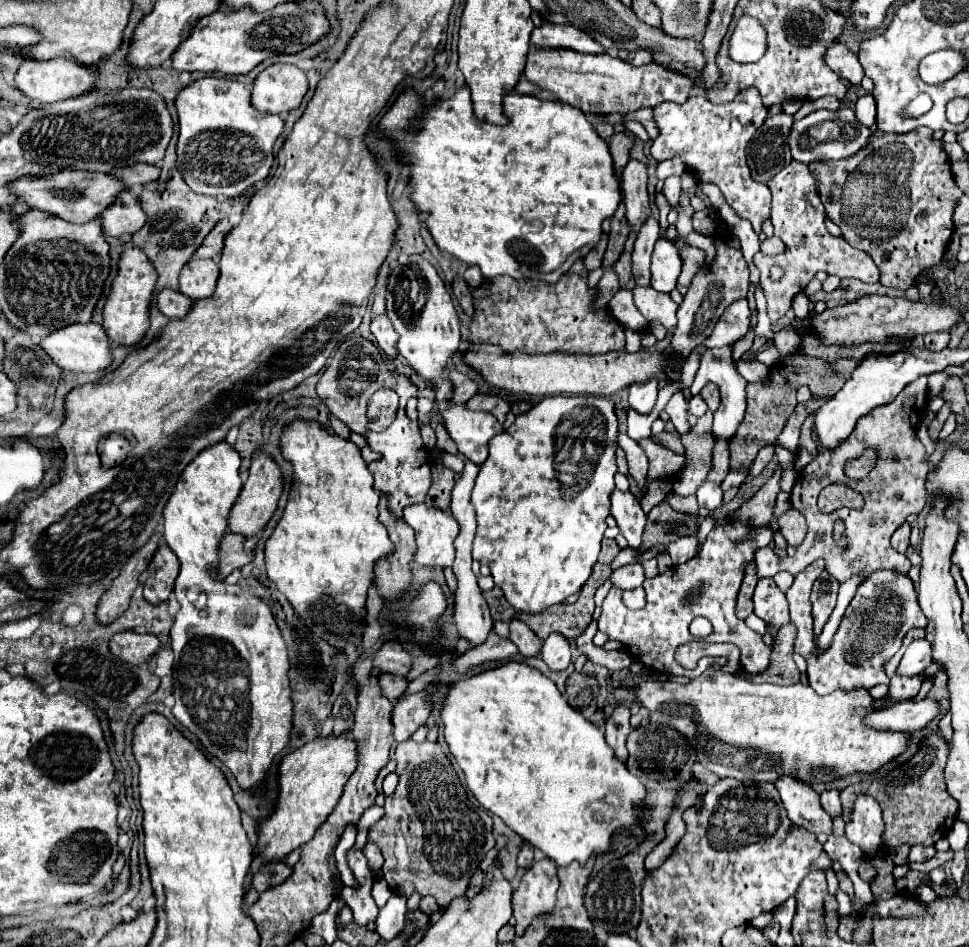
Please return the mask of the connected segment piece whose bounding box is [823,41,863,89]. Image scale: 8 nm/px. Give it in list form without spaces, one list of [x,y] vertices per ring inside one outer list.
[[[835,41],[823,55],[825,65],[829,65],[835,73],[839,73],[843,79],[849,79],[853,87],[857,89],[863,79],[863,67],[857,59],[857,53],[853,53],[847,45]]]

